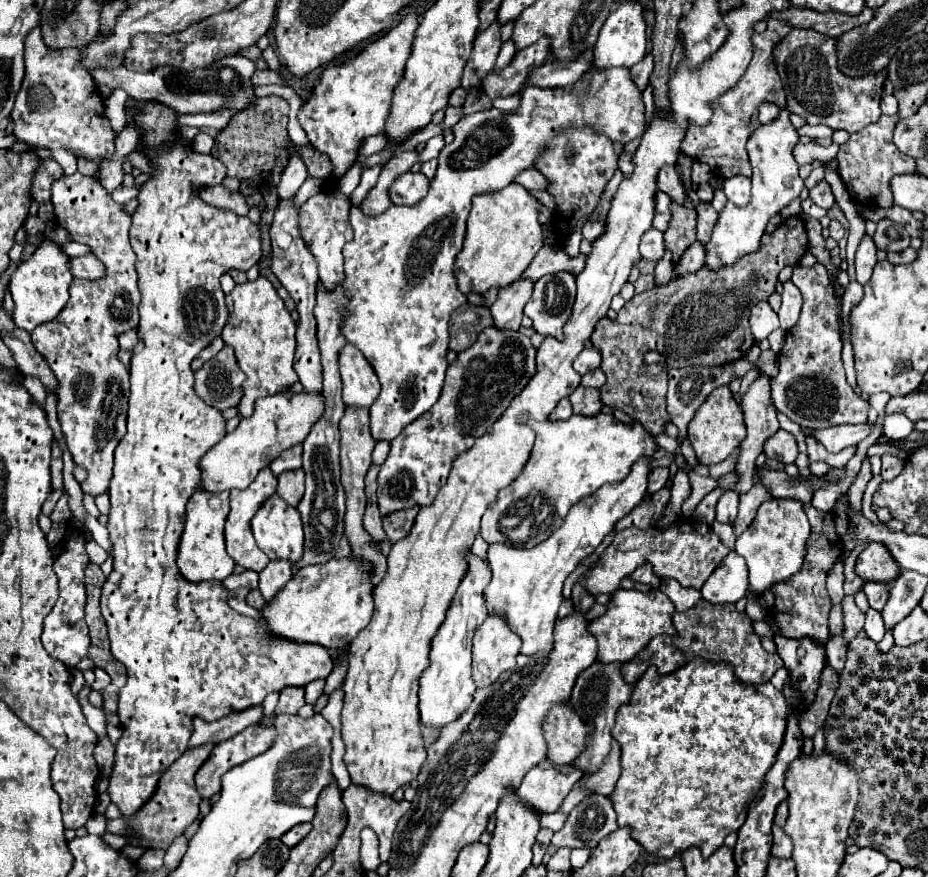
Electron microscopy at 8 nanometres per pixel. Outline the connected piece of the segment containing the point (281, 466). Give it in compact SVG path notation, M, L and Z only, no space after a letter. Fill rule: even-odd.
M295 445L295 447L291 447L291 449L285 449L285 453L281 453L281 455L269 465L269 469L271 469L275 475L279 475L279 473L283 473L283 471L299 469L299 467L301 467L301 453L303 453L301 445Z

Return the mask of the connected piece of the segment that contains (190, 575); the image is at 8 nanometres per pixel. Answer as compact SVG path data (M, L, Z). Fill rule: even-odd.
M199 489L187 503L185 515L185 529L179 543L177 553L177 567L181 575L191 583L201 581L223 581L233 573L233 559L225 553L225 539L223 539L223 525L229 513L229 499L227 493L203 493Z

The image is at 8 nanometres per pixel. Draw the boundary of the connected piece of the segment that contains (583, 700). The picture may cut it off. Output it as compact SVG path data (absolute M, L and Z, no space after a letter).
M595 661L595 665L591 665L589 669L585 669L577 681L575 681L575 687L573 687L573 693L571 693L571 703L575 707L575 711L579 713L579 717L585 721L585 723L591 723L595 729L593 729L593 735L591 735L591 743L589 747L585 749L585 753L581 753L581 757L573 763L575 769L583 771L583 775L589 775L589 773L595 773L601 765L603 765L603 759L605 755L609 753L609 745L613 741L611 737L611 729L615 725L615 713L617 709L629 701L631 693L633 693L633 687L625 683L625 679L621 677L621 663L611 663L611 665L605 665L605 663L599 663Z

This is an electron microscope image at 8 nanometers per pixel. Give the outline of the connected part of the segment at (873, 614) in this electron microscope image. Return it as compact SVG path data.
M869 609L863 631L867 633L867 637L871 641L881 641L883 635L885 635L885 627L883 627L883 621L881 621L881 613L877 613L875 609Z

